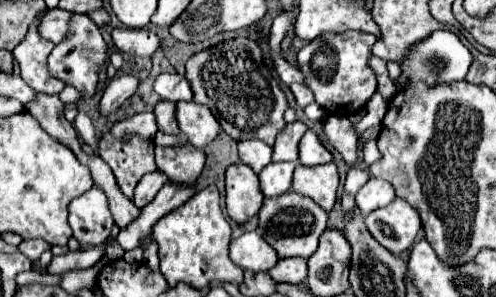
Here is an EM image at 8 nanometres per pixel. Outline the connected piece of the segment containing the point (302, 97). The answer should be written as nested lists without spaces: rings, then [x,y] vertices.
[[[293,84],[291,90],[295,94],[295,100],[297,100],[297,106],[299,108],[305,108],[305,106],[309,106],[315,100],[313,98],[313,92],[307,86],[303,86],[303,84]]]

